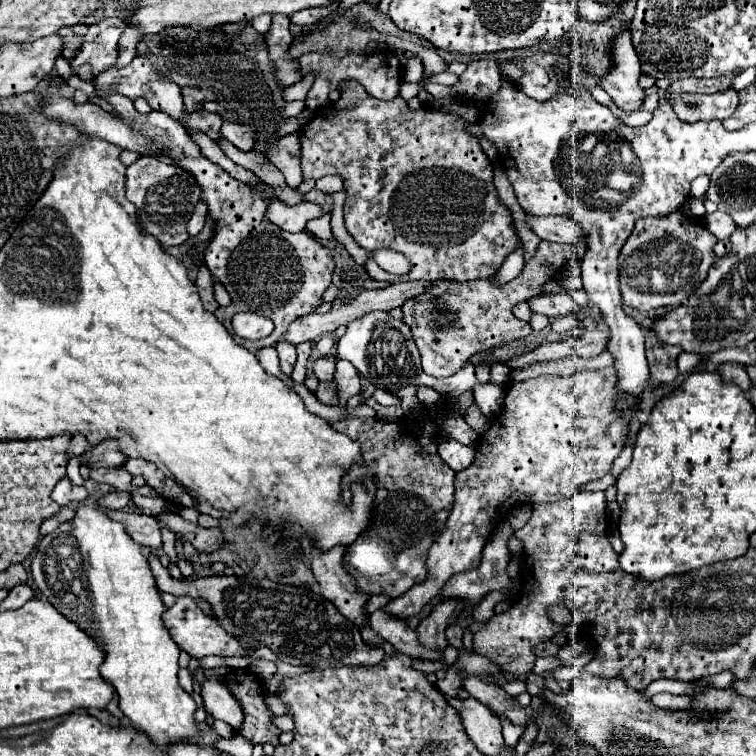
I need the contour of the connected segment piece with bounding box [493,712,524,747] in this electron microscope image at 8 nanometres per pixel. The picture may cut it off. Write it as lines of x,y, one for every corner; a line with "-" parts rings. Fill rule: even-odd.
495,712
493,713
496,714
500,719
505,744
509,747
515,747
524,732
523,727
519,725
514,725
507,718

